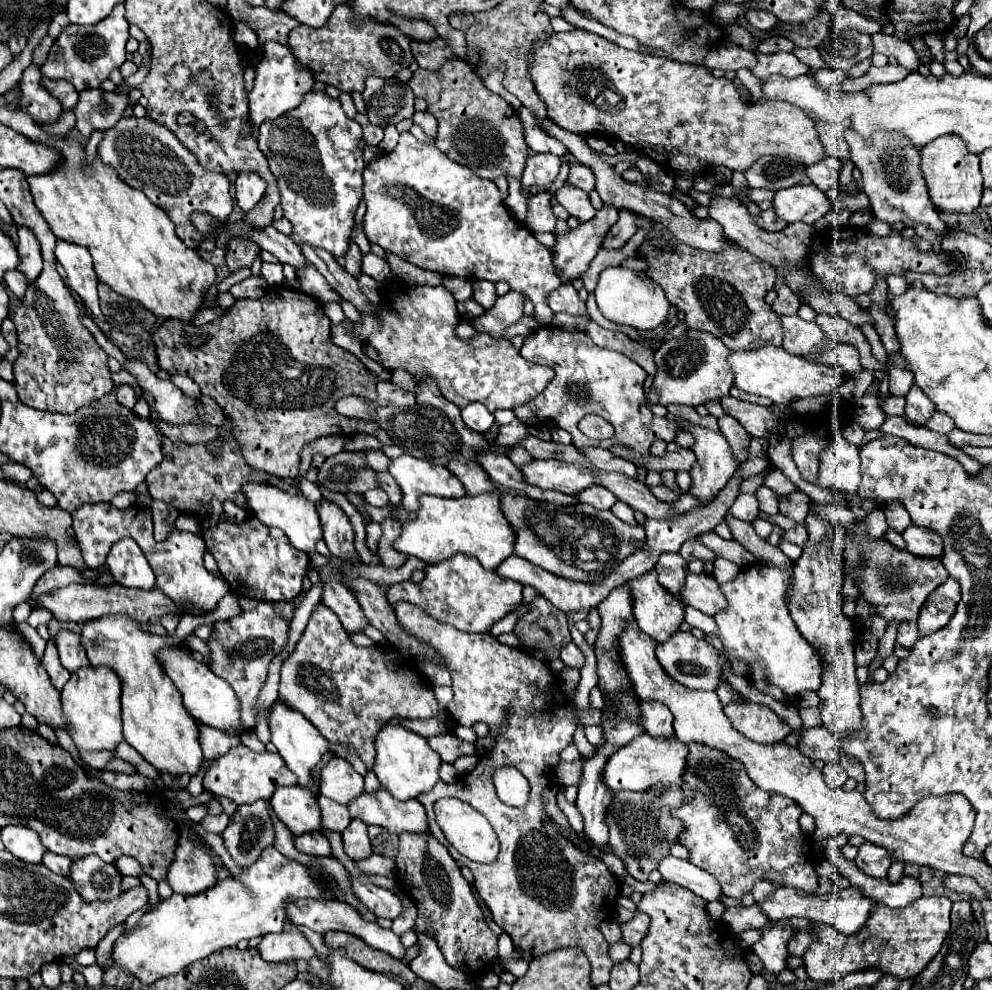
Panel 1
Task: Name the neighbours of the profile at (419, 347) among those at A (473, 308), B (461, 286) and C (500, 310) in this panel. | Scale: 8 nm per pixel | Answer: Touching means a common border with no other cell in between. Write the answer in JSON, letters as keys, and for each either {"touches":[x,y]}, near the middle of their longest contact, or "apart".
{"A":{"touches":[457,310]},"B":{"touches":[449,291]},"C":{"touches":[490,335]}}

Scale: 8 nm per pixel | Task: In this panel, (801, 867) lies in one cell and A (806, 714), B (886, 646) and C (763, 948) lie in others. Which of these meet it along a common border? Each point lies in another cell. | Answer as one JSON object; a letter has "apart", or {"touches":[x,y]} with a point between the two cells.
{"A":"apart","B":"apart","C":"apart"}

